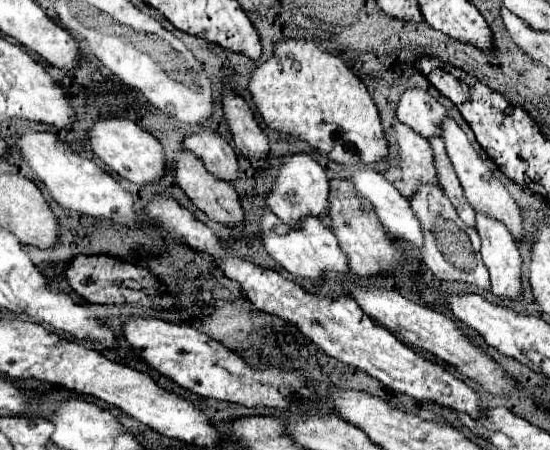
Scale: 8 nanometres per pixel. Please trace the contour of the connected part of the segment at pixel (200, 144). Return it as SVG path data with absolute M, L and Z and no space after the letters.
M204 129L200 133L186 135L184 147L194 151L204 161L204 167L218 179L222 181L236 179L238 173L236 153L220 133Z

